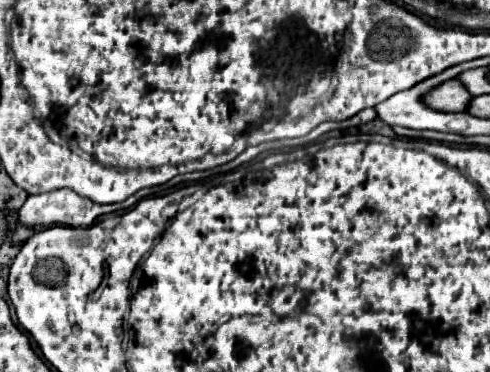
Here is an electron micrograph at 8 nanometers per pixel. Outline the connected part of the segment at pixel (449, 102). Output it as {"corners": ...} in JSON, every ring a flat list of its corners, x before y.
{"corners":[[449,80,427,92,423,100,439,112,463,112,467,108,467,100,471,100,471,94,459,84,459,80]]}

